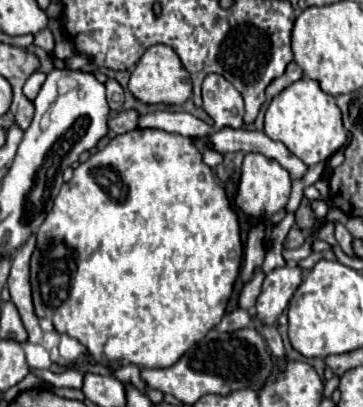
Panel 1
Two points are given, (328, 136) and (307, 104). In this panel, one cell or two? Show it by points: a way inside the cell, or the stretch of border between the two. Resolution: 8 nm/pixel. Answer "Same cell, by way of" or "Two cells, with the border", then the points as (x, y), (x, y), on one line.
Same cell, by way of (321, 131)

